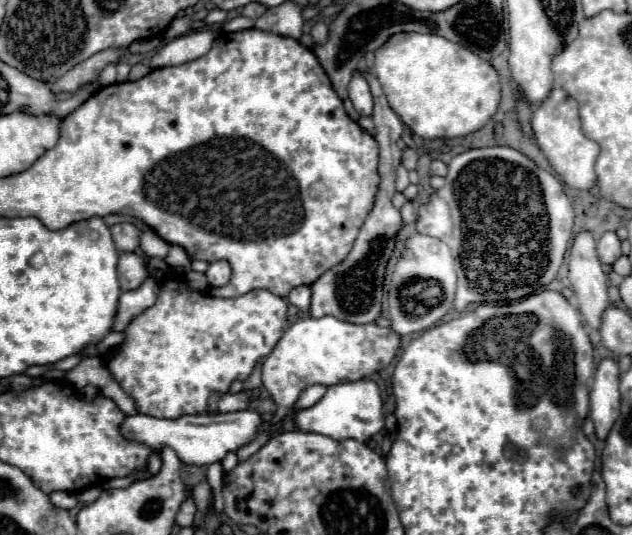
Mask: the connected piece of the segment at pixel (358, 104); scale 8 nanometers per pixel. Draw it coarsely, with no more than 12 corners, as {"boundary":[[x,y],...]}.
{"boundary":[[353,75],[349,99],[359,115],[373,113],[367,81]]}

